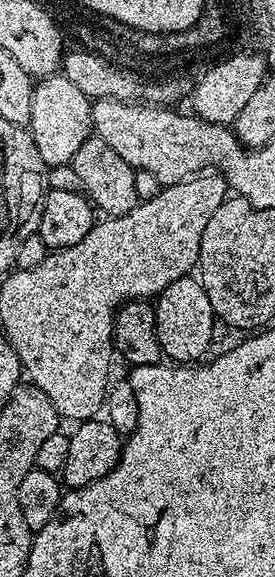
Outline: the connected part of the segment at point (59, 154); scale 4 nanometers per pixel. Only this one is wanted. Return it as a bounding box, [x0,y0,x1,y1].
[29,72,92,167]

